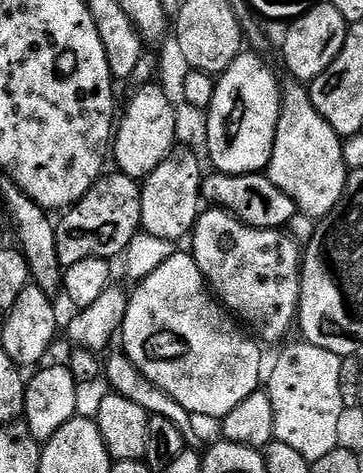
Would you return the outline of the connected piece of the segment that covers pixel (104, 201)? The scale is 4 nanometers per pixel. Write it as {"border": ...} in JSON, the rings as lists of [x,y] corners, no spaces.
{"border":[[[121,173],[113,174],[103,174],[98,182],[63,214],[67,215],[62,220],[57,220],[56,252],[63,268],[76,265],[76,261],[113,260],[113,255],[121,256],[127,250],[125,247],[133,241],[134,234],[139,234],[142,225],[142,188],[139,180]]]}

